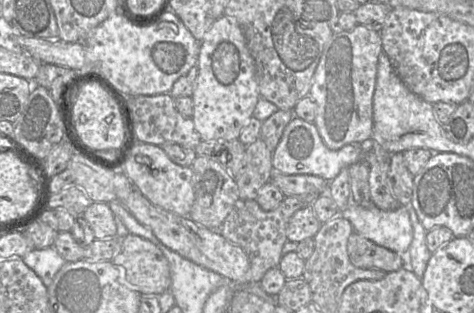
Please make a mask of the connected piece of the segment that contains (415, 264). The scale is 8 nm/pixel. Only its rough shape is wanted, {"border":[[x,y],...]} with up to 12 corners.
{"border":[[412,205],[406,207],[413,238],[407,266],[421,280],[431,257],[427,231]]}

